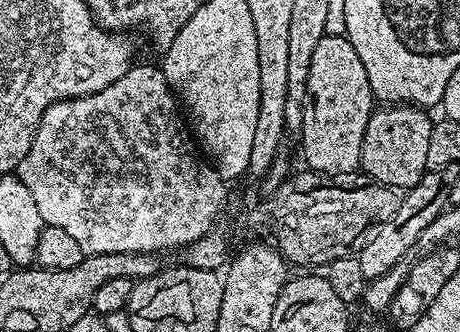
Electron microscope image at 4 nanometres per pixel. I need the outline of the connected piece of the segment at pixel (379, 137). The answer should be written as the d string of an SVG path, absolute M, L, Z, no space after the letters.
M388 103L373 112L370 123L366 123L366 135L362 139L360 152L360 169L373 181L381 181L383 185L391 185L394 189L407 191L413 189L422 179L426 171L426 151L430 147L433 118L428 118L419 105L407 103Z

